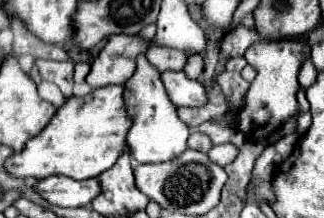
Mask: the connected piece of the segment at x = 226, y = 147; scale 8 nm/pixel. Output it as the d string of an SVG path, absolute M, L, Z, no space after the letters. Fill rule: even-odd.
M229 142L213 146L211 152L209 152L209 156L211 156L213 160L217 160L217 164L221 164L221 166L233 162L233 160L237 158L237 154L239 154L239 150L237 150L233 144L229 144Z

